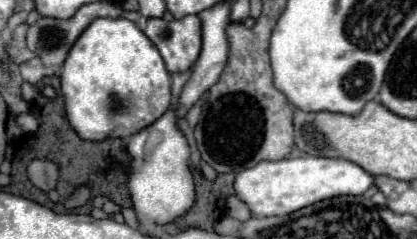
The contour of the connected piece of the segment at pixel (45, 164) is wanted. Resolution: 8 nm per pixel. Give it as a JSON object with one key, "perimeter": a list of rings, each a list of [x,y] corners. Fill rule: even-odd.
{"perimeter":[[[33,160],[27,166],[27,176],[29,180],[43,192],[49,192],[55,188],[57,178],[59,178],[59,168],[51,160]]]}

